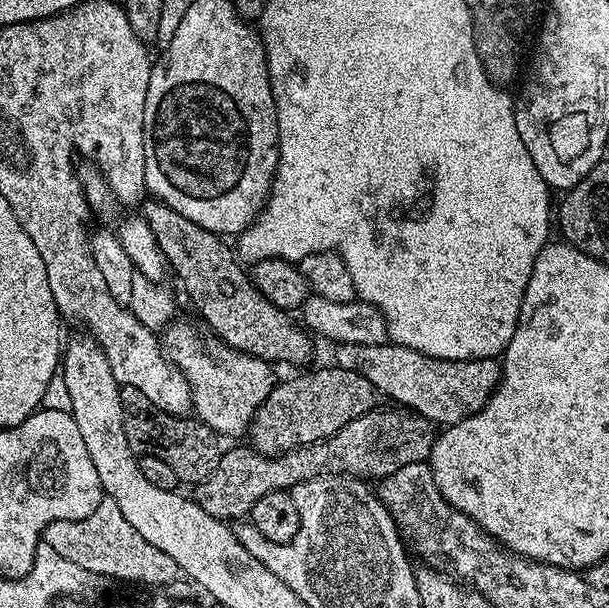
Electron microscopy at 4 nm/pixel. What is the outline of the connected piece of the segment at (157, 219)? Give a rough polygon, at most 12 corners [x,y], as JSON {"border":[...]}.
{"border":[[144,201],[170,269],[220,341],[310,358],[312,335],[257,292],[220,235]]}

